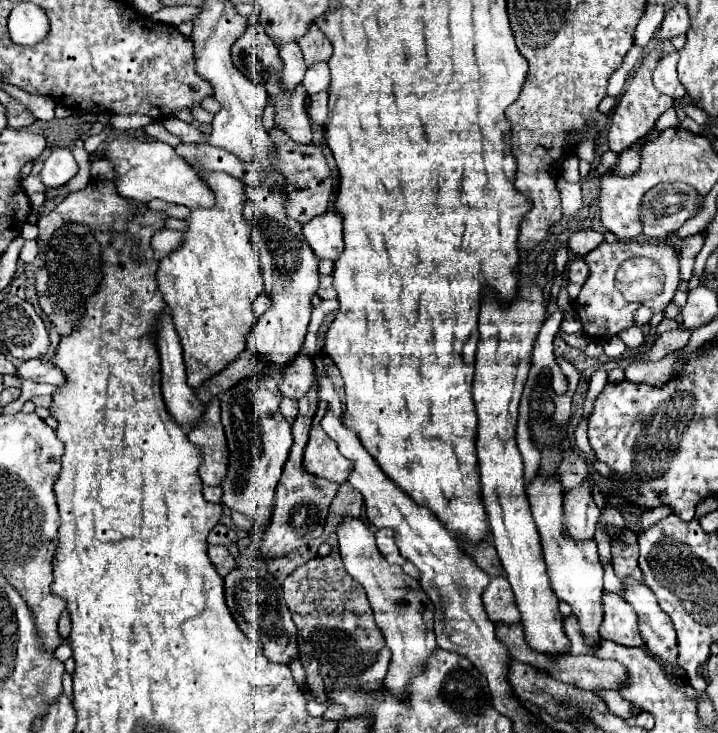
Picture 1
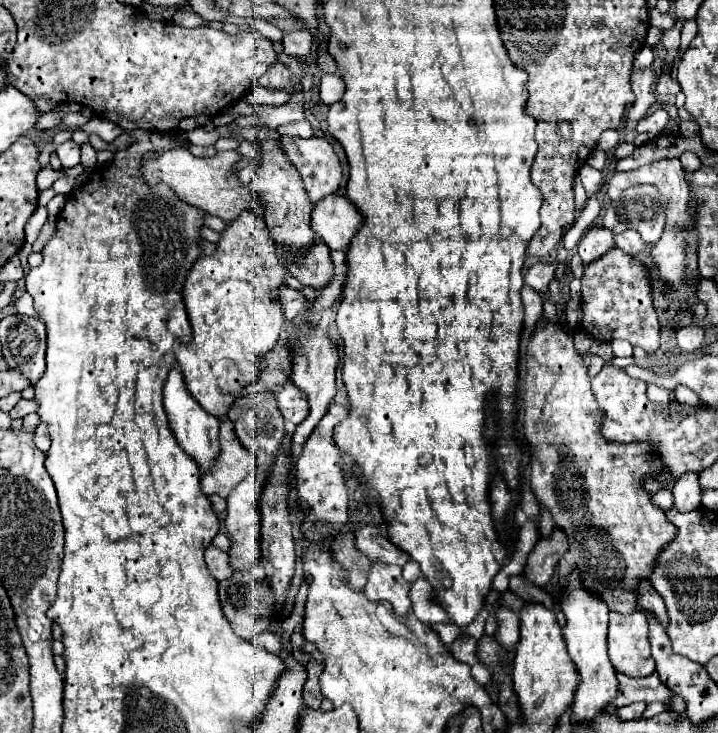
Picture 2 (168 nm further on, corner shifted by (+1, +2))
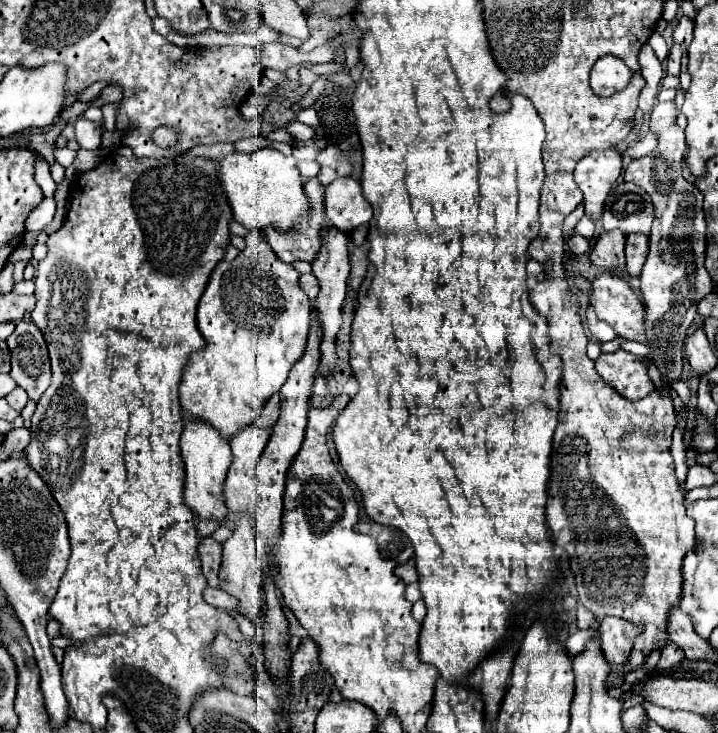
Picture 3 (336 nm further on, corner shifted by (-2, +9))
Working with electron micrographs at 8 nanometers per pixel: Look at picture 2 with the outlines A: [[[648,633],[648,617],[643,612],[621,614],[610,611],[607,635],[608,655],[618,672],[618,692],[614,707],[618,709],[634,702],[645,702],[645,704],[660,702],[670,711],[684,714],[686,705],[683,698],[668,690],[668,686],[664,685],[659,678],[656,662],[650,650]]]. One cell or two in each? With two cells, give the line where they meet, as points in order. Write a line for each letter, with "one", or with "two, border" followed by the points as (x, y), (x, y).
A: two, border (655, 671), (644, 676), (618, 673)

